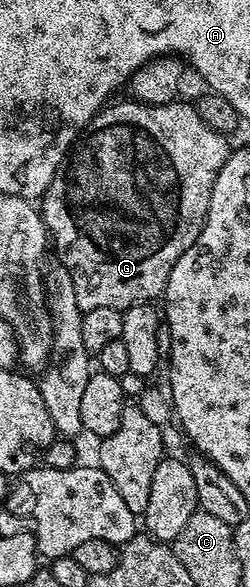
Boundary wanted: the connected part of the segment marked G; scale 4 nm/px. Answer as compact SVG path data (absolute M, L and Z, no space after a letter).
M124 99L116 105L110 104L101 110L88 129L81 134L73 143L73 148L65 154L65 160L62 161L57 169L57 174L51 179L47 187L45 196L40 202L39 209L43 214L43 220L48 233L57 244L57 253L60 264L64 265L66 271L71 275L71 283L75 287L75 299L77 306L82 313L95 311L95 307L115 307L122 311L130 309L133 305L144 305L153 303L164 294L167 287L167 279L179 263L179 255L199 239L201 229L205 225L205 216L209 214L209 200L215 187L215 179L219 175L221 168L227 163L231 146L230 138L226 134L215 131L203 123L203 119L197 113L192 104L184 105L181 99L178 99L167 105L143 105L139 101Z

